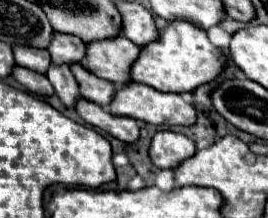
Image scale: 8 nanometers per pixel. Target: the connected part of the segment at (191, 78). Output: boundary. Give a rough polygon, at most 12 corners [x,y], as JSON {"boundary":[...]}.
{"boundary":[[175,19],[141,47],[131,79],[169,93],[213,81],[225,55]]}

